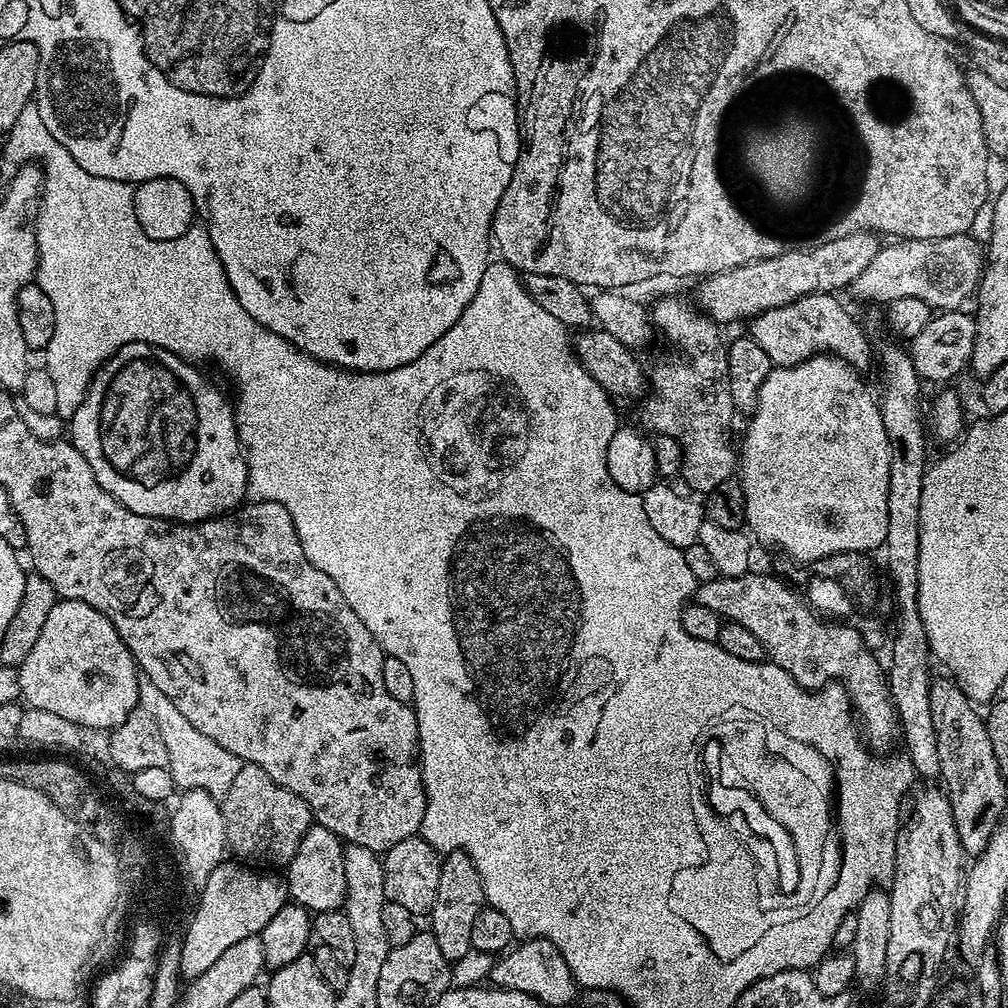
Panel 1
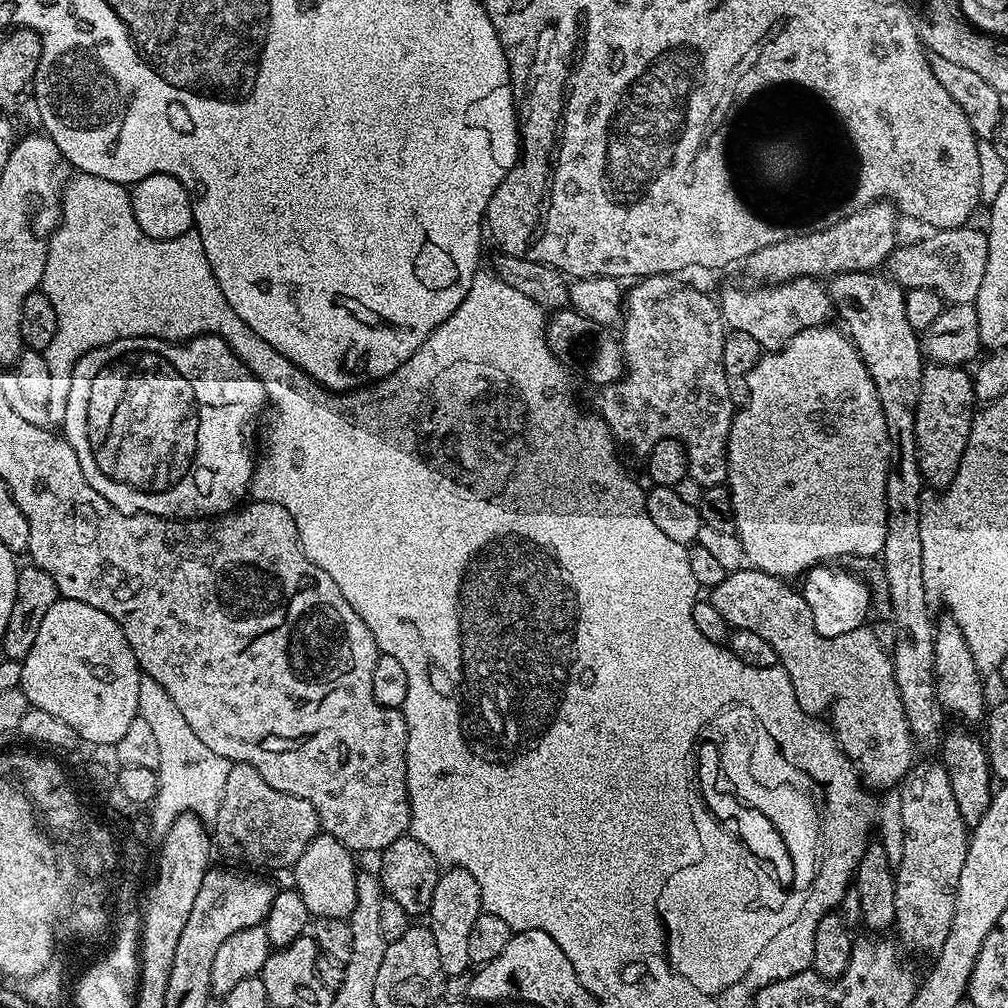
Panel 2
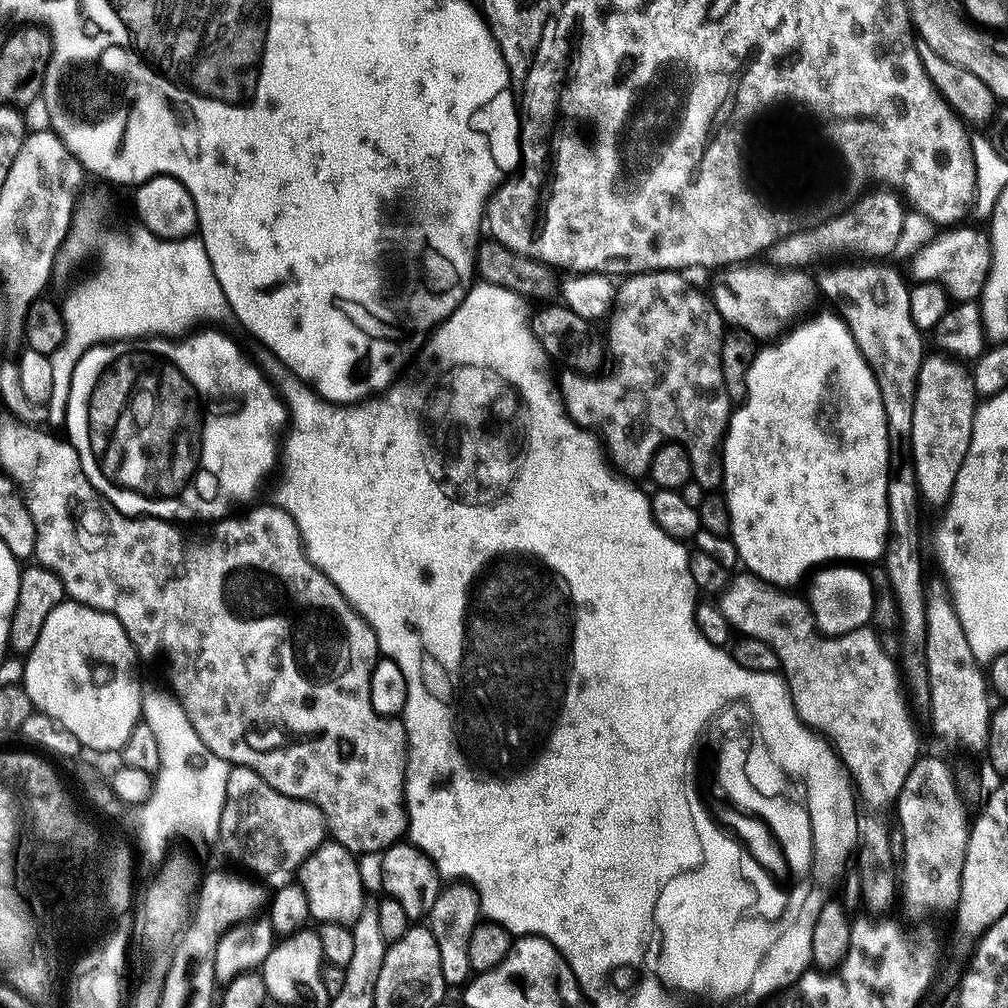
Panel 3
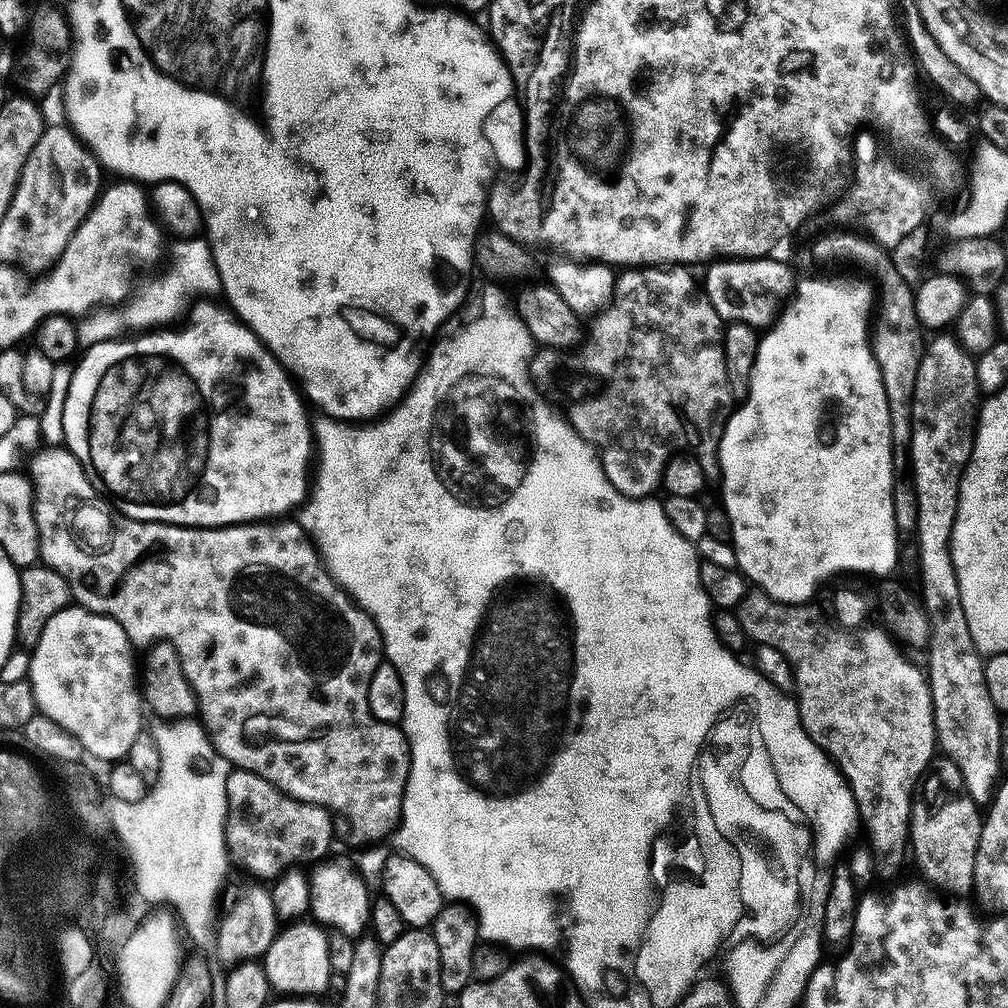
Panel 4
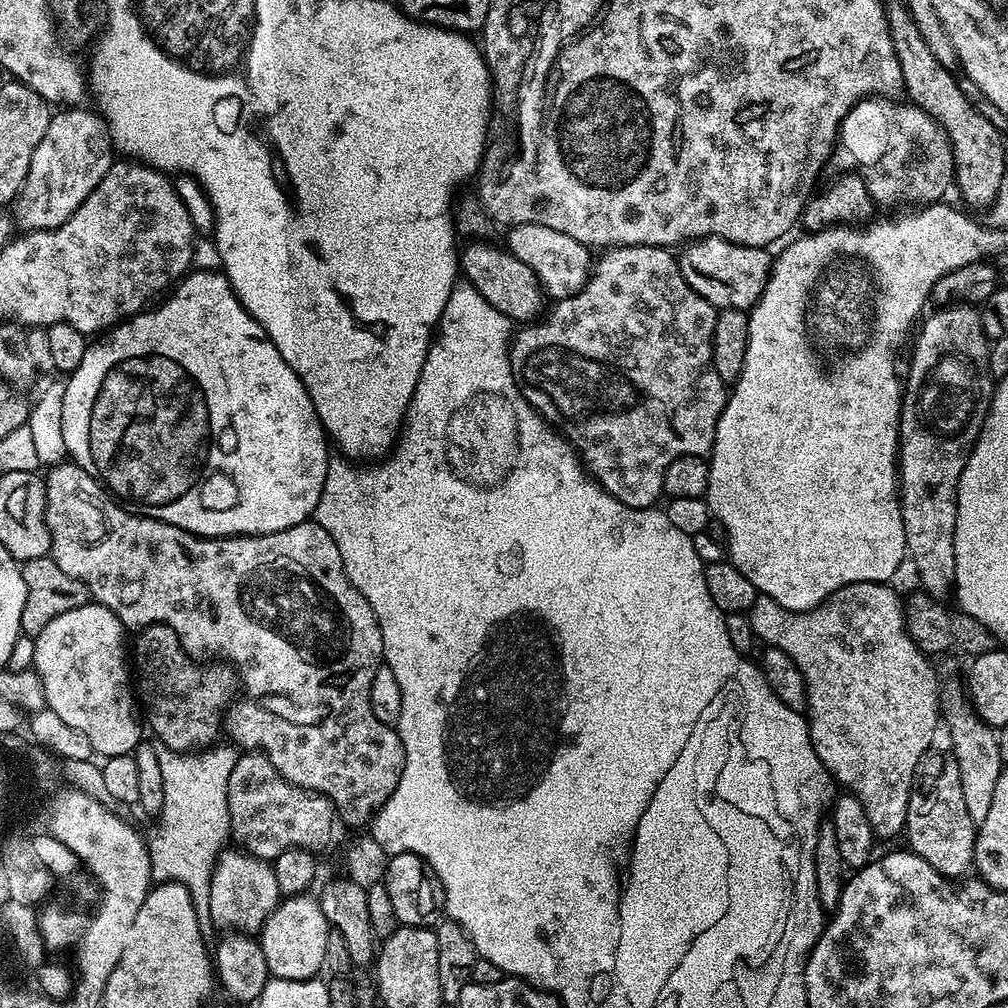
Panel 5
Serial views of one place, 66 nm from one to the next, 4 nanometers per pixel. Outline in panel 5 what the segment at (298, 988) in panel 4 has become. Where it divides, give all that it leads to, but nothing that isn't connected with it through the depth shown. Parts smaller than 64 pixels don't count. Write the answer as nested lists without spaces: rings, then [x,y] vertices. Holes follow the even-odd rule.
[[[301,894],[281,899],[258,933],[269,973],[278,979],[310,980],[324,968],[326,938],[330,925],[315,895]]]

